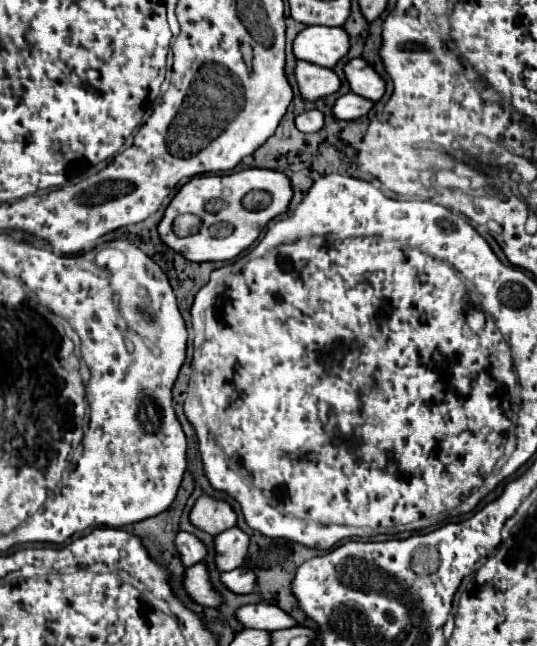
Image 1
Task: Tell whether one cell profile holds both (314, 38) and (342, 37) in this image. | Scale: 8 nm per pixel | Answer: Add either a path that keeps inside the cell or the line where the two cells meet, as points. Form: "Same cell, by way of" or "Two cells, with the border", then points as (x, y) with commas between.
Same cell, by way of (328, 39)

